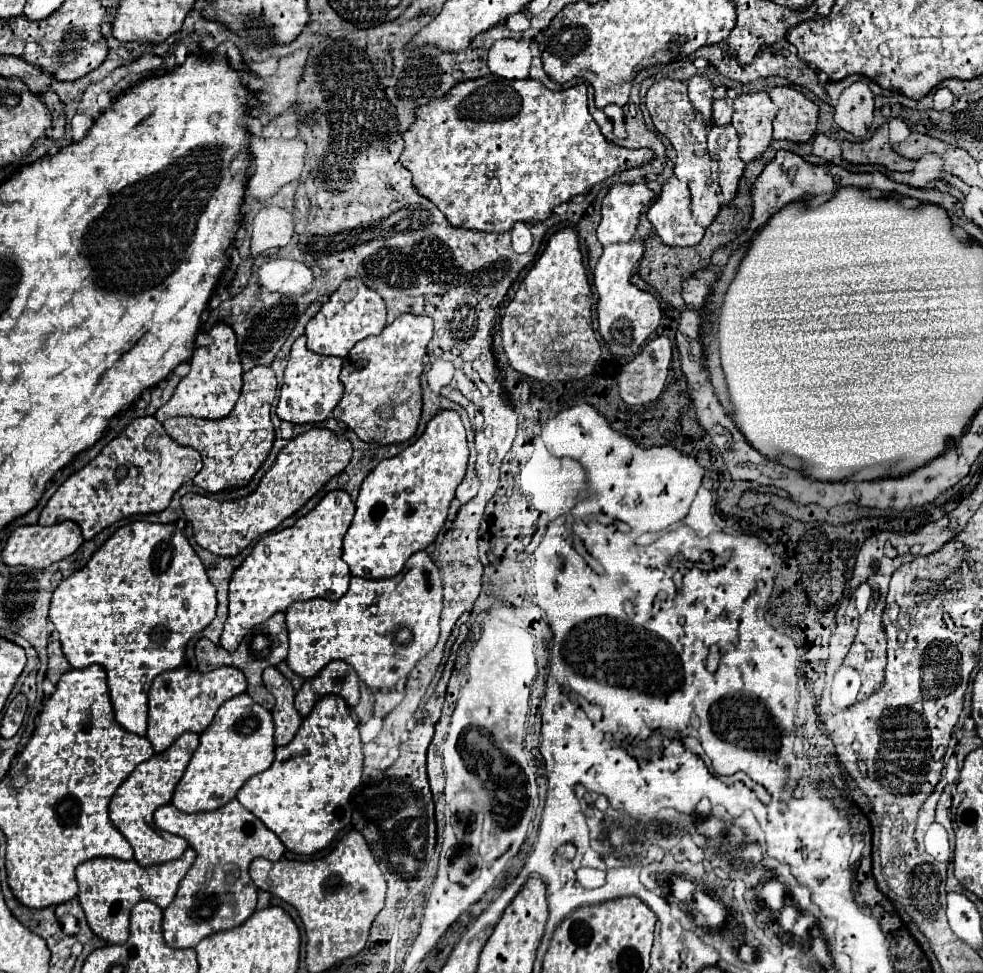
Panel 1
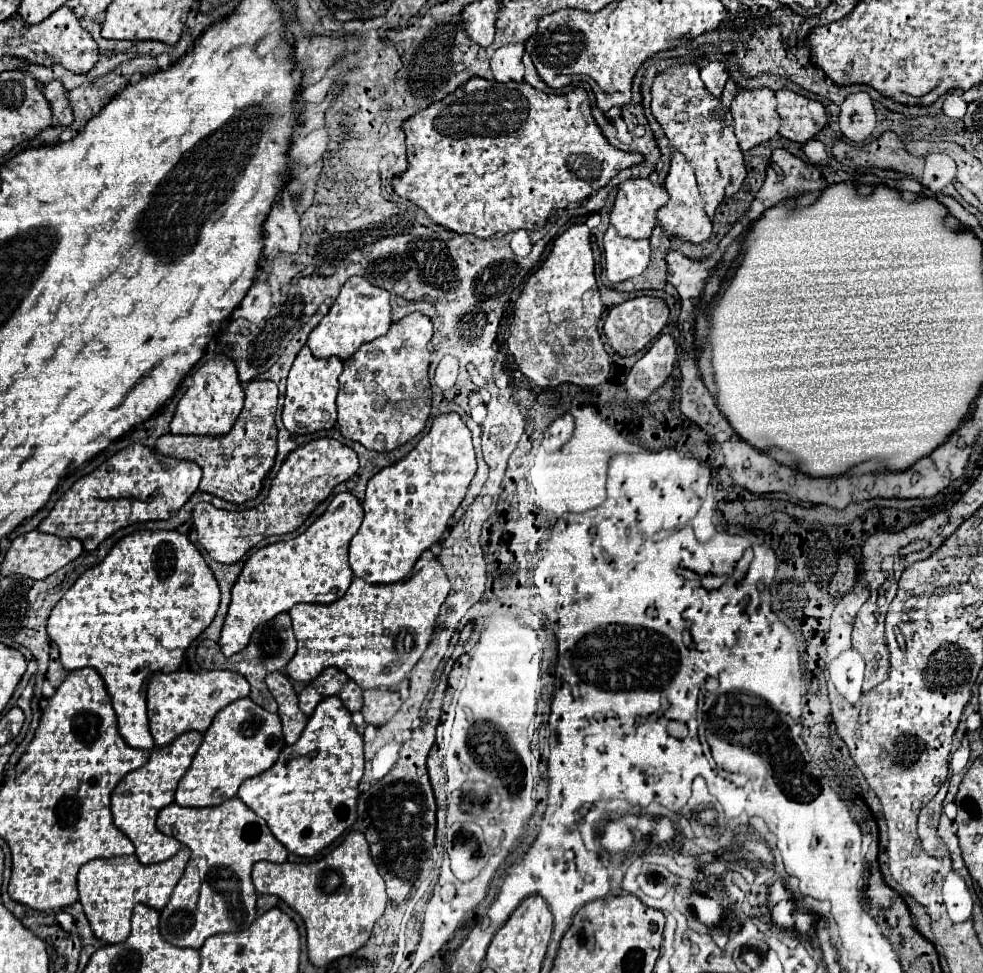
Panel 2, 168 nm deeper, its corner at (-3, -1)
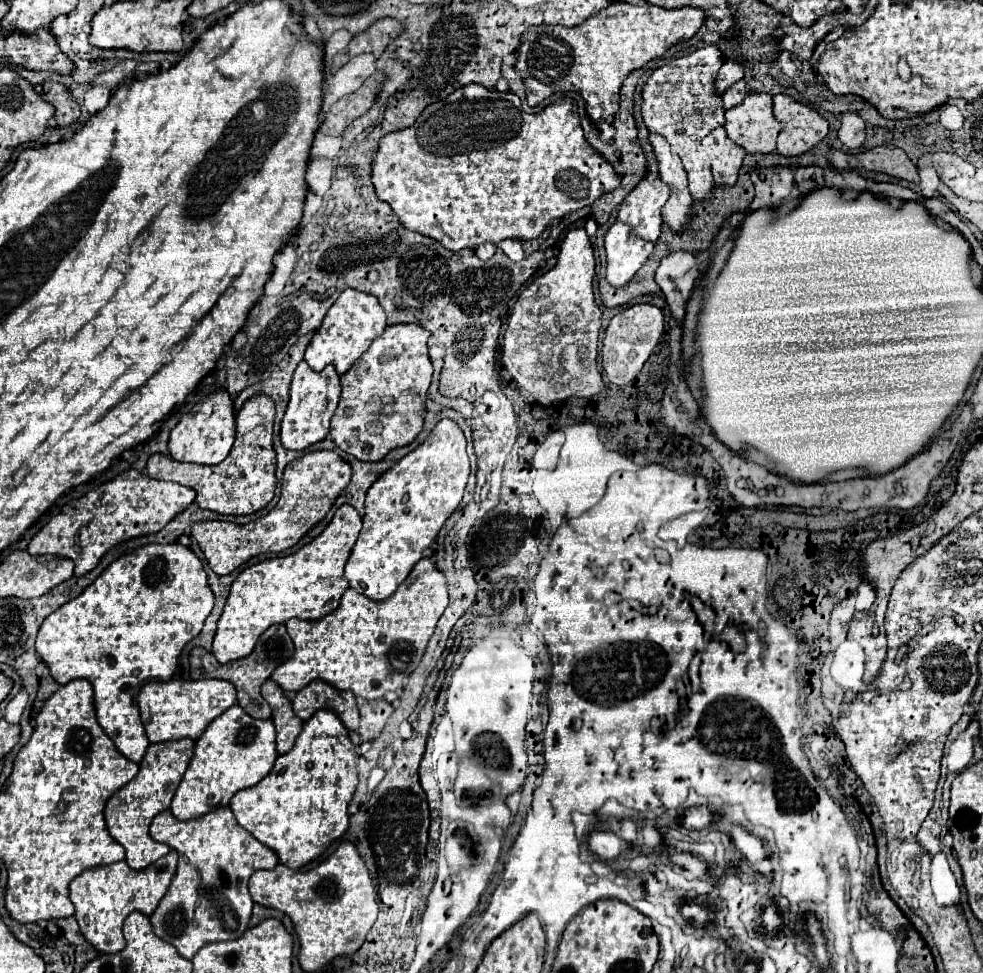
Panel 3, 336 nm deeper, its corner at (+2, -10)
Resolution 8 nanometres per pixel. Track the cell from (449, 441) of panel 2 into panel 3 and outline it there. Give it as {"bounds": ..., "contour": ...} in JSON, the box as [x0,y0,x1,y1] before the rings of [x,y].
{"bounds":[346,420,470,600],"contour":[[[440,420],[428,438],[400,462],[396,462],[388,472],[384,472],[366,494],[366,514],[358,542],[346,564],[346,580],[354,590],[370,600],[384,600],[394,594],[394,590],[406,580],[414,564],[422,558],[424,548],[428,548],[438,536],[446,518],[458,508],[464,486],[468,482],[470,462],[466,454],[466,438],[454,420]]]}

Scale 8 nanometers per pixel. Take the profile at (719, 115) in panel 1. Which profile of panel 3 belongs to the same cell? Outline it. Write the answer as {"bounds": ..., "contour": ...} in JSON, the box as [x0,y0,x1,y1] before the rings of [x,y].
{"bounds":[722,80,748,108],"contour":[[[738,80],[736,84],[732,84],[724,94],[722,94],[722,100],[724,100],[724,108],[734,108],[736,104],[740,104],[748,94],[748,88],[746,88],[746,82],[744,80]]]}

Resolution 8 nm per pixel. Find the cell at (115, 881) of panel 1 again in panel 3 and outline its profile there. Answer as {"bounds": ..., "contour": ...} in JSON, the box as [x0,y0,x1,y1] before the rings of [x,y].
{"bounds":[70,850,178,954],"contour":[[[170,850],[164,858],[154,862],[142,872],[132,870],[124,860],[100,868],[84,870],[78,878],[70,882],[70,900],[76,908],[76,920],[80,924],[82,936],[102,954],[114,954],[124,950],[124,936],[122,936],[122,922],[124,918],[138,910],[150,916],[160,898],[166,894],[172,876],[176,874],[178,854]]]}

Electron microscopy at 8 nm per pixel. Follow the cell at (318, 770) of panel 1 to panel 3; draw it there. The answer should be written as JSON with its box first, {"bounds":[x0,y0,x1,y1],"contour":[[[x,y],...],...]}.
{"bounds":[230,710,358,868],"contour":[[[318,710],[304,722],[292,750],[278,756],[270,774],[256,786],[236,792],[230,808],[242,828],[272,848],[288,868],[318,858],[348,828],[348,804],[358,786],[356,752],[346,726],[330,710]]]}

